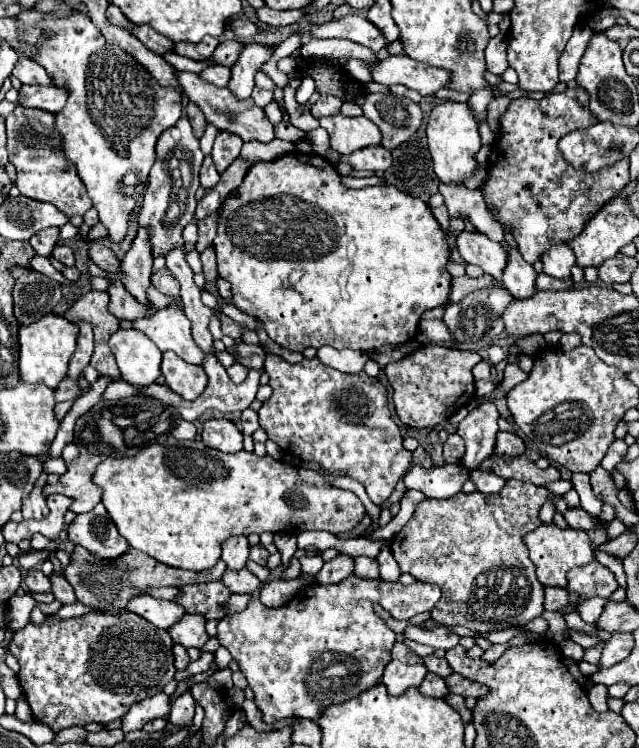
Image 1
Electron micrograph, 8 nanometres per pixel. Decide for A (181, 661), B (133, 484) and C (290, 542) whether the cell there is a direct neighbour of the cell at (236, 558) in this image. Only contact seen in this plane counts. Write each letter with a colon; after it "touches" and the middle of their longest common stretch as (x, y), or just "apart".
A: apart
B: touches (229, 538)
C: apart

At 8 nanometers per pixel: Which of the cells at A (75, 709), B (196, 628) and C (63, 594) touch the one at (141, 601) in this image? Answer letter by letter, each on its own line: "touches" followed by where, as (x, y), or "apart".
A: touches (146, 619)
B: touches (176, 622)
C: apart

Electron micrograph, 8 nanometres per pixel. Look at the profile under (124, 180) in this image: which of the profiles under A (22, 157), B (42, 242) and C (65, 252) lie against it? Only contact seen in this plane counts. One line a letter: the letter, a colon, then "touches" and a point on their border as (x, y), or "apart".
A: touches (71, 162)
B: apart
C: apart

